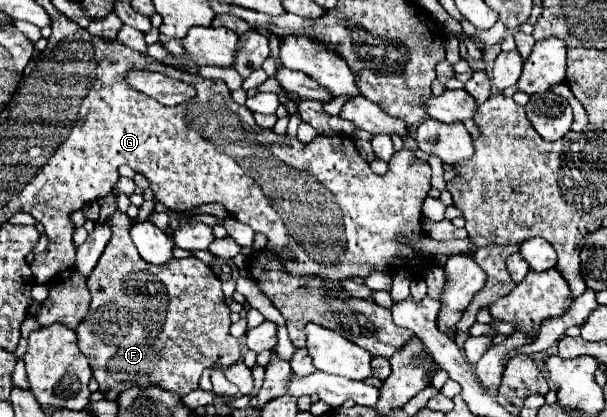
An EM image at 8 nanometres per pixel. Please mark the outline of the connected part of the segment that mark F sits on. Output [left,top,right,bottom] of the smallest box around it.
[76,211,242,399]

